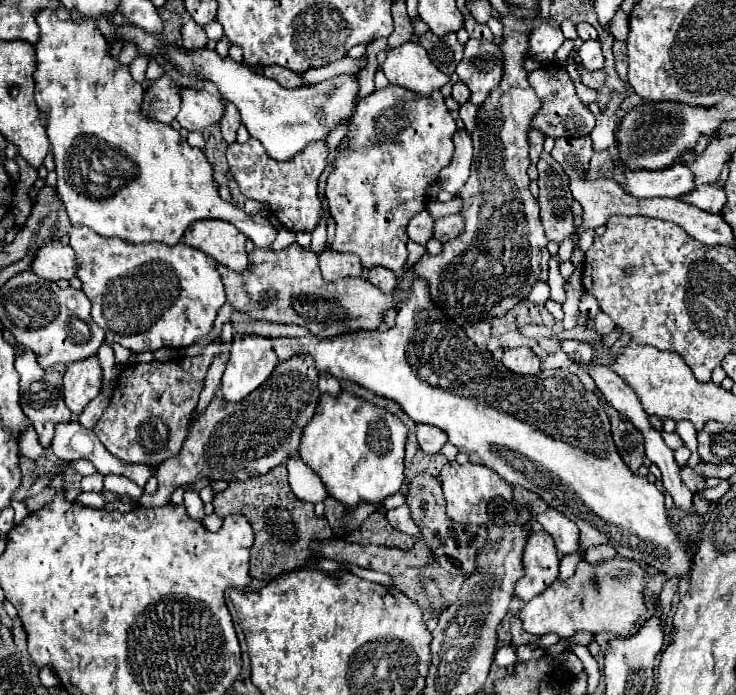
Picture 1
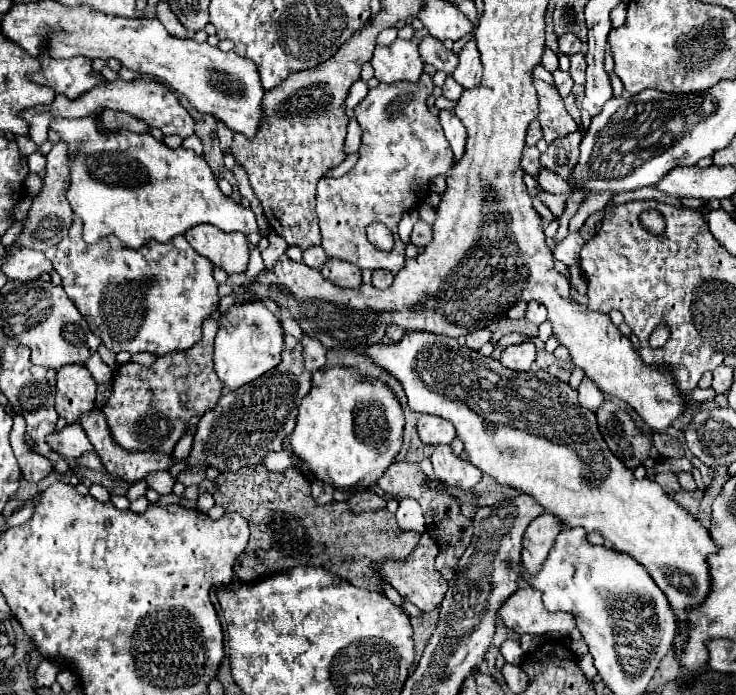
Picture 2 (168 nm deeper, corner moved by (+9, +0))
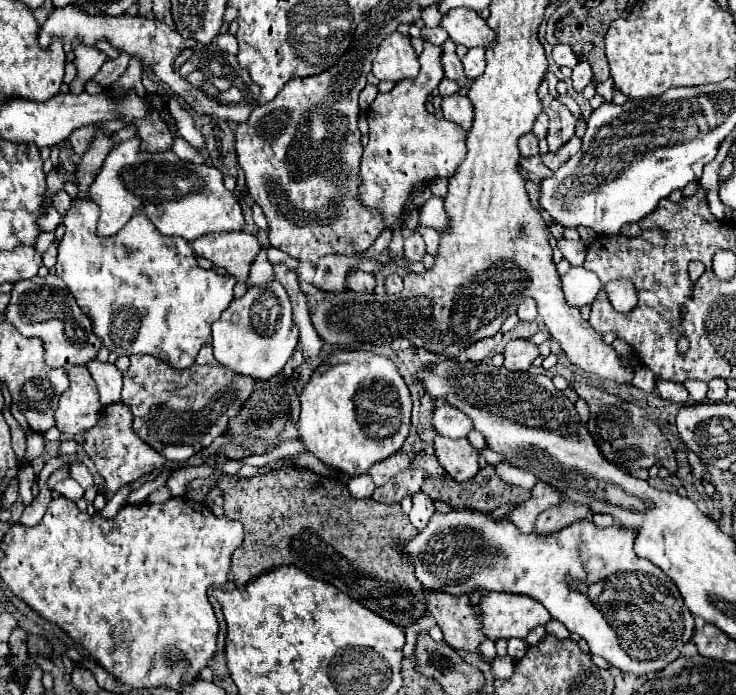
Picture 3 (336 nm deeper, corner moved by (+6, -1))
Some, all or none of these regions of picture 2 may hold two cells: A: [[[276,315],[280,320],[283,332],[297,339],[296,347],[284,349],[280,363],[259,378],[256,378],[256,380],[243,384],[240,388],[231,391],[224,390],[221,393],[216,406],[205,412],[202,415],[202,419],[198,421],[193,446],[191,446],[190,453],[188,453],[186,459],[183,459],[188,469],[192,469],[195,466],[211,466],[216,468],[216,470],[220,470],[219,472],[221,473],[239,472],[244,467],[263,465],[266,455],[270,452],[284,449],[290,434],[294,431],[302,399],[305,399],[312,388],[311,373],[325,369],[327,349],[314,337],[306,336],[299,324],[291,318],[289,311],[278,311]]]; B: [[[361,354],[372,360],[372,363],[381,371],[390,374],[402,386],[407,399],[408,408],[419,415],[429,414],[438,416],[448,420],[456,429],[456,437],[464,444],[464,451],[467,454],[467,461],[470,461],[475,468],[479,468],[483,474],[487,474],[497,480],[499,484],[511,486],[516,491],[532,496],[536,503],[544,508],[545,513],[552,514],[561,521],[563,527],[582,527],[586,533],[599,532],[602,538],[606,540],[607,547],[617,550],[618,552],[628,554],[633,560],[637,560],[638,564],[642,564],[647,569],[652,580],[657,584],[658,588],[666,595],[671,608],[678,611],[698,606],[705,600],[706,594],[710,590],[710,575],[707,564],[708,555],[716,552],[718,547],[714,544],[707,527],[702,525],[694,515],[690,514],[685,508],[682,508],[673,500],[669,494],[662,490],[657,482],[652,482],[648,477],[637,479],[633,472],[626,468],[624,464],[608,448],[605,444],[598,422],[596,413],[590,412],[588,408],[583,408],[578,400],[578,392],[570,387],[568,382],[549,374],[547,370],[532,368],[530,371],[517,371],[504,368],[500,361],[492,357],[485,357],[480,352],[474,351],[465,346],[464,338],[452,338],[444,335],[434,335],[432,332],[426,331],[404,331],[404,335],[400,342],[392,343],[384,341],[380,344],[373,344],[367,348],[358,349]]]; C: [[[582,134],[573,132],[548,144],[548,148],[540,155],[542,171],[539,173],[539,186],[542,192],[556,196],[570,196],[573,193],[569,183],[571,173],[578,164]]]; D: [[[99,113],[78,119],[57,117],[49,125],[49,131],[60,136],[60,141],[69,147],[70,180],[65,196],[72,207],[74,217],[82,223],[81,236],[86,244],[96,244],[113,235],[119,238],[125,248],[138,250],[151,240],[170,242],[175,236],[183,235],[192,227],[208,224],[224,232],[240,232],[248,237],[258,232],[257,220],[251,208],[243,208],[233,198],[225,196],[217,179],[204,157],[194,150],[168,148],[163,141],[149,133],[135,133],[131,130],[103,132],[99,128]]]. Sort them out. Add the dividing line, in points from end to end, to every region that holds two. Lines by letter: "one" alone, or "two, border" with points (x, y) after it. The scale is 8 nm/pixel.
A: two, border (303, 333), (300, 337), (300, 343), (302, 345), (304, 367), (310, 373)
B: one
C: two, border (543, 167), (556, 173), (568, 180)
D: one

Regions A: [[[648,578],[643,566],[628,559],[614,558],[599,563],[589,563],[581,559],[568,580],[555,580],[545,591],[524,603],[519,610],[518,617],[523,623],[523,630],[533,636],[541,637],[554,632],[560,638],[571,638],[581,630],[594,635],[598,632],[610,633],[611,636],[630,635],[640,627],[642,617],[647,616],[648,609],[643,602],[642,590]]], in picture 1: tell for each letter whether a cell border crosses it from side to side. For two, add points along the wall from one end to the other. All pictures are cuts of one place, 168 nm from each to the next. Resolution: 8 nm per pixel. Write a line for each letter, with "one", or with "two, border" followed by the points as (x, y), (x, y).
A: one

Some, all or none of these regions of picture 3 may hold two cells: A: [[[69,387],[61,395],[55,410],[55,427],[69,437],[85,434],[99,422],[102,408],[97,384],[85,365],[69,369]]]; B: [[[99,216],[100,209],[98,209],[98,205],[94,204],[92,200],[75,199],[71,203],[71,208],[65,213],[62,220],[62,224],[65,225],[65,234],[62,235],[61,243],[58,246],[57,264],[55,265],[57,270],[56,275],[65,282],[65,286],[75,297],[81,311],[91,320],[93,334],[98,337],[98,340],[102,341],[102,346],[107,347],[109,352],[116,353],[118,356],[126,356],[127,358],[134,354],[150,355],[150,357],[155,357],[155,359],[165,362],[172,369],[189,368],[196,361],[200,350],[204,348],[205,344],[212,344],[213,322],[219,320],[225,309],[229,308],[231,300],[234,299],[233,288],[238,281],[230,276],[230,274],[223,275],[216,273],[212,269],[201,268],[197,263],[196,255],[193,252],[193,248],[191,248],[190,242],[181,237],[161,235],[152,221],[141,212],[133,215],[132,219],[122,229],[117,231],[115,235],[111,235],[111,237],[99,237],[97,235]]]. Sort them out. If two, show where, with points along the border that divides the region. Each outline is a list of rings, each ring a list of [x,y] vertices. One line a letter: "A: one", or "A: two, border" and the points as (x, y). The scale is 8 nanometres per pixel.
A: one
B: one

